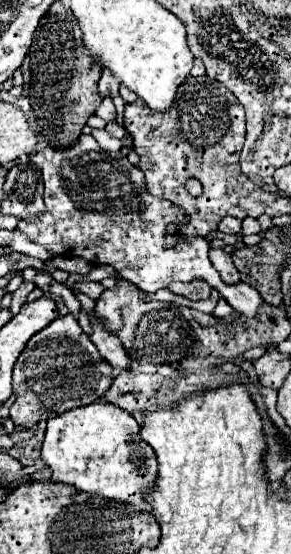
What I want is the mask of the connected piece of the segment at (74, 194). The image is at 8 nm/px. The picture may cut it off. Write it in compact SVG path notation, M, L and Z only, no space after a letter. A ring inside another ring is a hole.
M81 135L75 149L55 151L45 147L31 155L31 161L43 173L47 207L37 221L19 221L17 225L17 231L25 233L31 241L47 247L53 255L75 255L95 265L111 265L119 279L127 279L143 293L153 293L173 281L191 281L199 277L217 289L235 311L245 317L257 317L263 305L261 295L247 283L223 285L207 257L207 239L185 237L175 247L163 247L165 225L169 221L187 221L187 213L179 205L147 193L143 187L143 173L119 151L103 151L93 135Z

